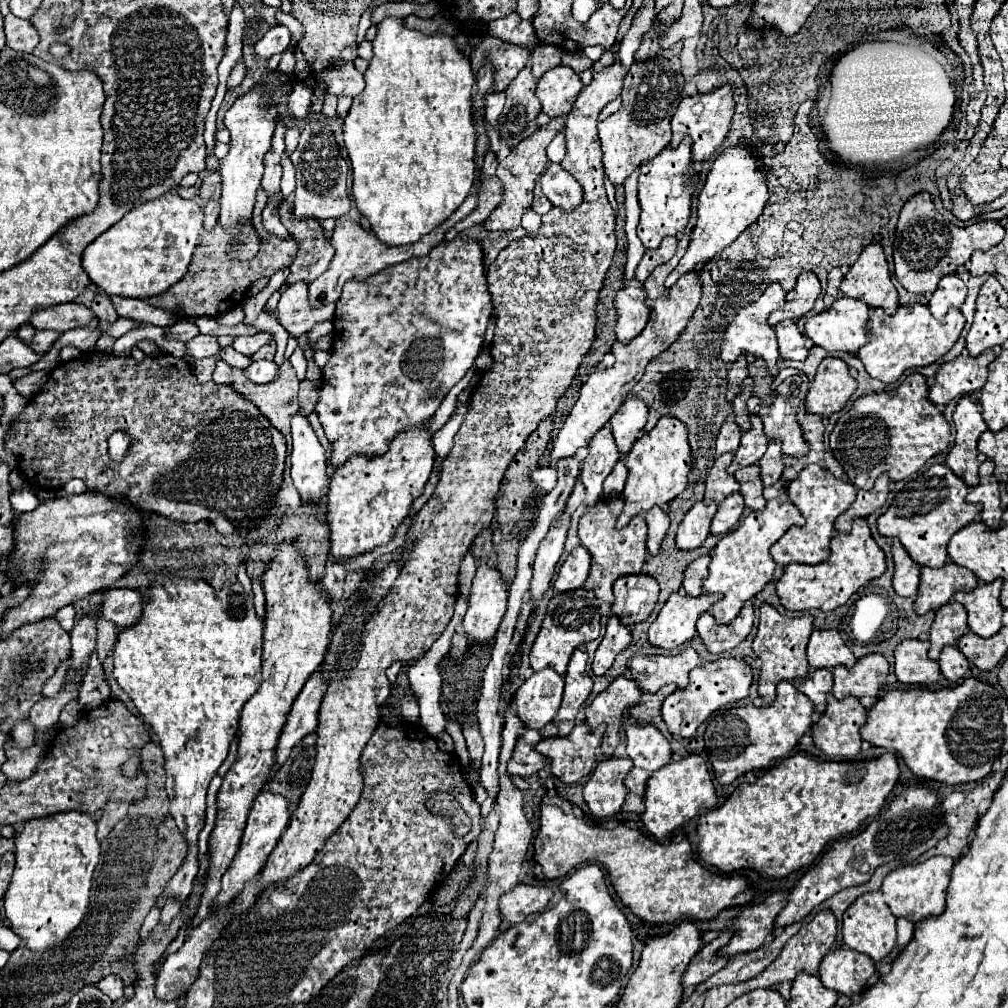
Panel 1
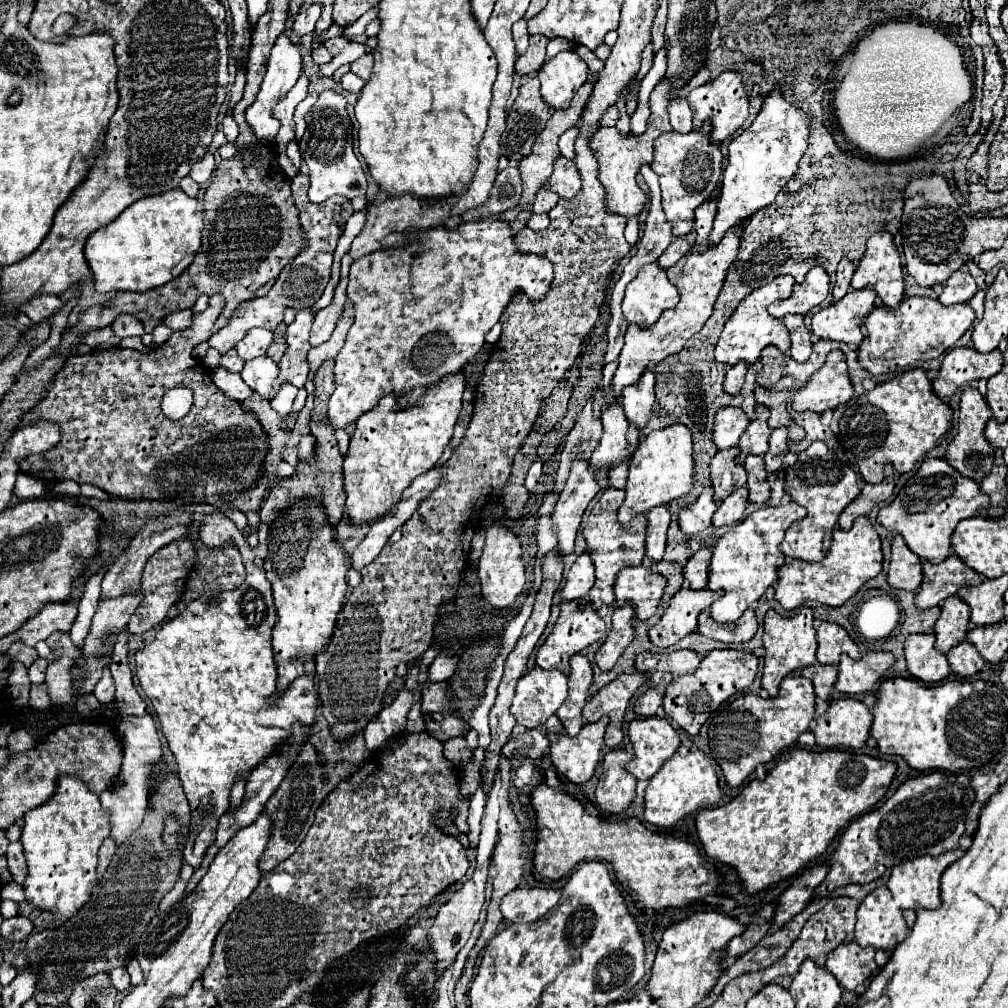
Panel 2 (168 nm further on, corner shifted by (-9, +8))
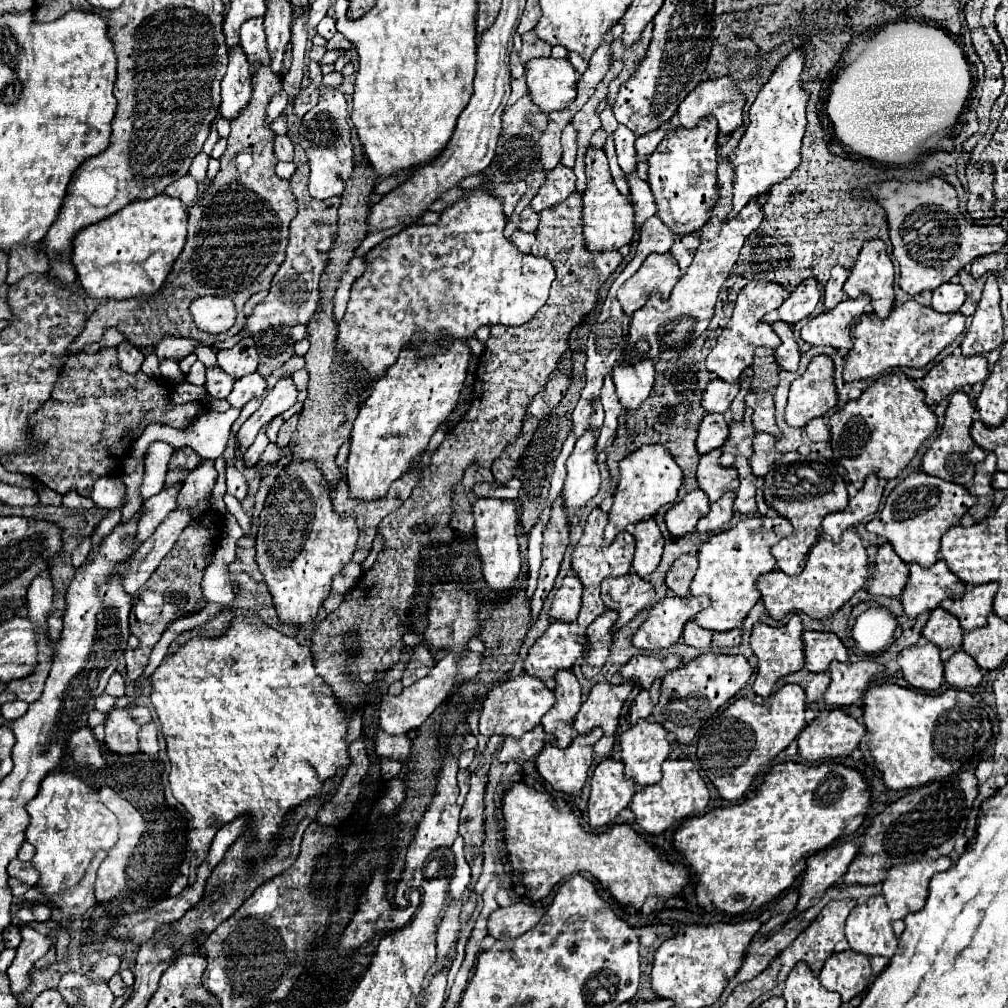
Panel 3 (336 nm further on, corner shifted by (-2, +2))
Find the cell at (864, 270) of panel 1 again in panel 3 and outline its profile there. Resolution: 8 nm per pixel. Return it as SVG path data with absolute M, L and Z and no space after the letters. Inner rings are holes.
M869 240L863 244L855 266L845 282L845 294L857 298L859 294L871 296L873 310L879 318L885 318L893 308L893 280L895 270L887 254L883 240Z

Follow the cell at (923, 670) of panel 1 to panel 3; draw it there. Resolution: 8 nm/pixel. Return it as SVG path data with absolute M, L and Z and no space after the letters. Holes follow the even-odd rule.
M931 642L915 644L905 648L897 662L901 664L903 678L919 690L935 692L943 686L943 660L939 656L939 648Z

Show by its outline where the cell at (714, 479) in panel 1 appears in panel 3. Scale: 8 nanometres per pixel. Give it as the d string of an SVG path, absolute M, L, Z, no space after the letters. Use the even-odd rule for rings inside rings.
M721 448L703 454L697 468L699 488L709 496L709 502L717 502L725 492L737 490L739 486L737 470L719 466L719 456L721 456Z

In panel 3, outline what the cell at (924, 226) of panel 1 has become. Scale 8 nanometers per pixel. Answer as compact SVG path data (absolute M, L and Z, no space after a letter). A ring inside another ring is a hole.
M931 178L927 182L885 180L853 190L853 198L871 198L887 212L893 256L901 270L899 286L907 294L935 290L977 256L997 252L1007 242L1007 232L1001 226L977 226L967 222L957 208L955 188L943 178Z

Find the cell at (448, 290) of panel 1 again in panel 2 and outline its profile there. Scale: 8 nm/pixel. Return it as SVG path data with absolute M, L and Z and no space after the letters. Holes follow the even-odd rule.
M496 216L462 222L456 230L424 230L416 242L408 246L378 250L354 260L348 282L348 298L354 304L354 324L348 330L344 348L336 356L336 388L328 400L328 420L332 428L352 426L358 416L372 410L380 398L388 394L398 398L398 408L414 406L432 384L438 384L448 374L458 374L480 352L484 334L500 320L514 292L522 290L530 300L542 298L548 292L552 272L548 260L516 250L510 226Z

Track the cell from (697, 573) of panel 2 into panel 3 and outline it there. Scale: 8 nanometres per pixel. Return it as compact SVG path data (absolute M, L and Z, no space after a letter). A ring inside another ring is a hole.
M691 554L679 556L665 574L667 588L673 590L677 596L687 596L689 584L695 576L695 570L697 570L697 558L695 556L691 556Z

